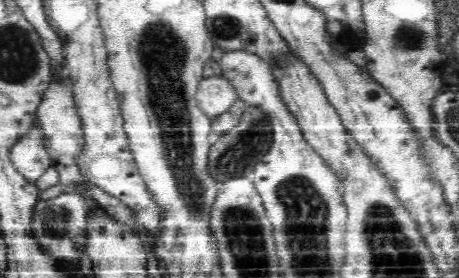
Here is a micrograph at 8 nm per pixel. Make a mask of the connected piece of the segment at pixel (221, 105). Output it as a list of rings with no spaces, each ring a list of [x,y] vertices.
[[[223,76],[204,77],[198,84],[195,98],[196,105],[211,120],[228,112],[239,100],[236,90]]]

